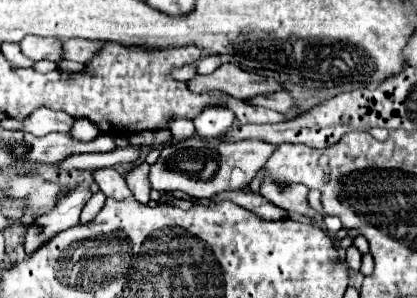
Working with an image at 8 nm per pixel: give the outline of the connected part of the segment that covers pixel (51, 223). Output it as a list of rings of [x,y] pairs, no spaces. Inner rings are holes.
[[[78,186],[70,190],[64,198],[60,198],[50,212],[36,218],[36,222],[24,234],[26,254],[32,254],[34,250],[38,250],[38,246],[48,242],[54,234],[68,230],[70,226],[76,226],[80,212],[84,204],[90,200],[90,196],[92,196],[90,188]]]

